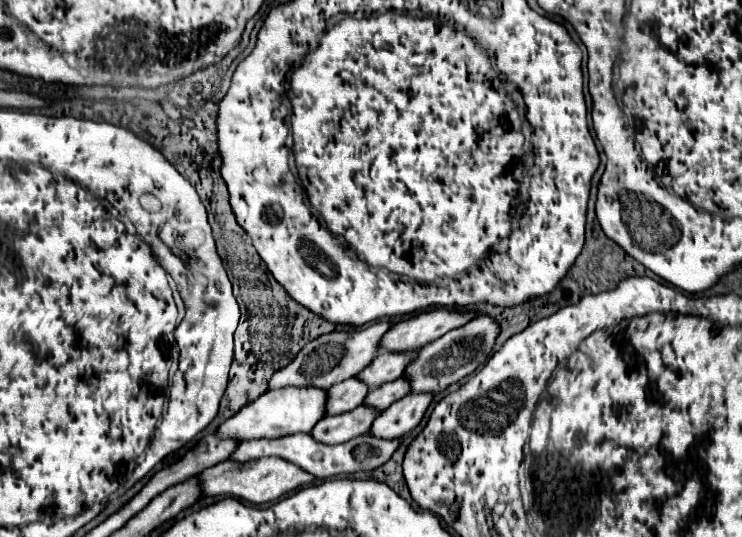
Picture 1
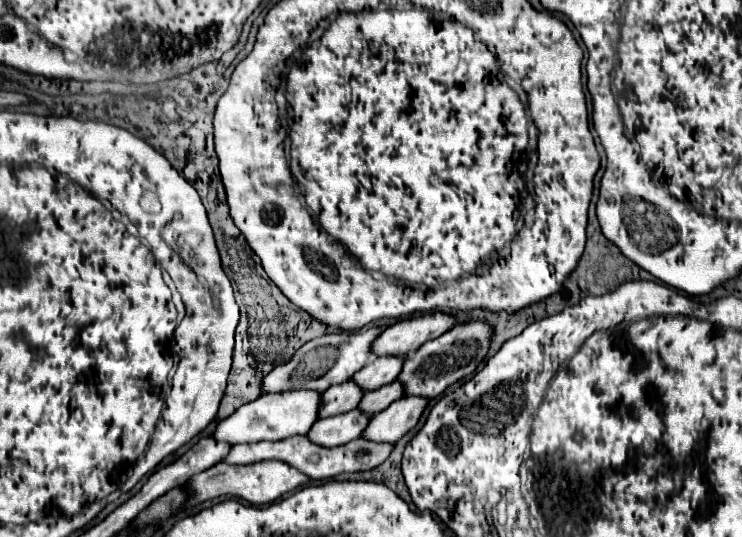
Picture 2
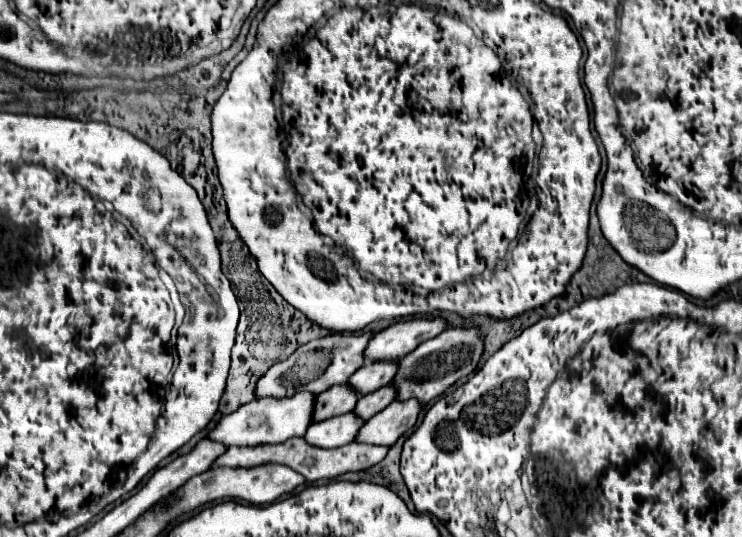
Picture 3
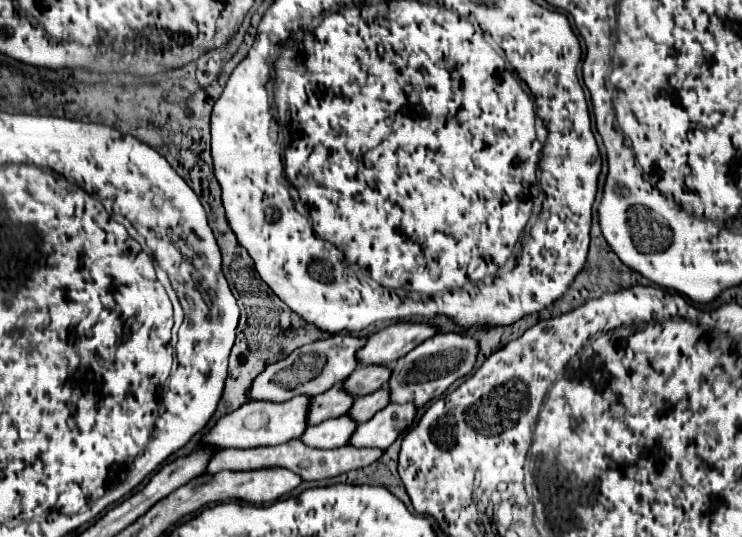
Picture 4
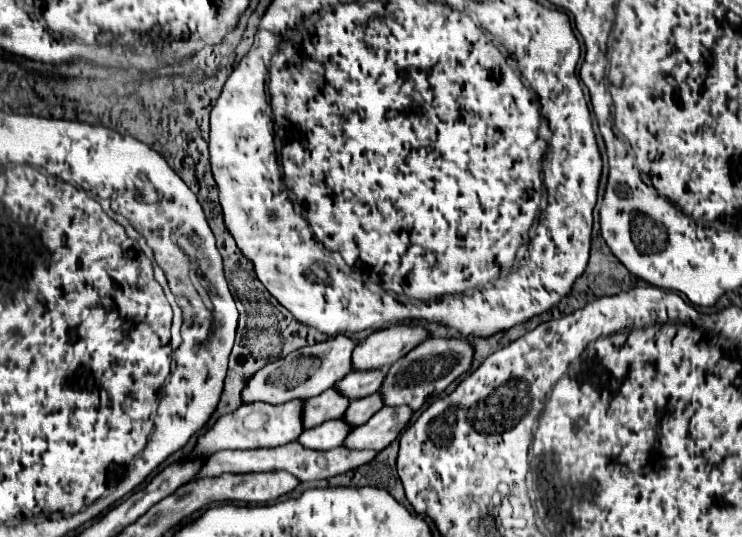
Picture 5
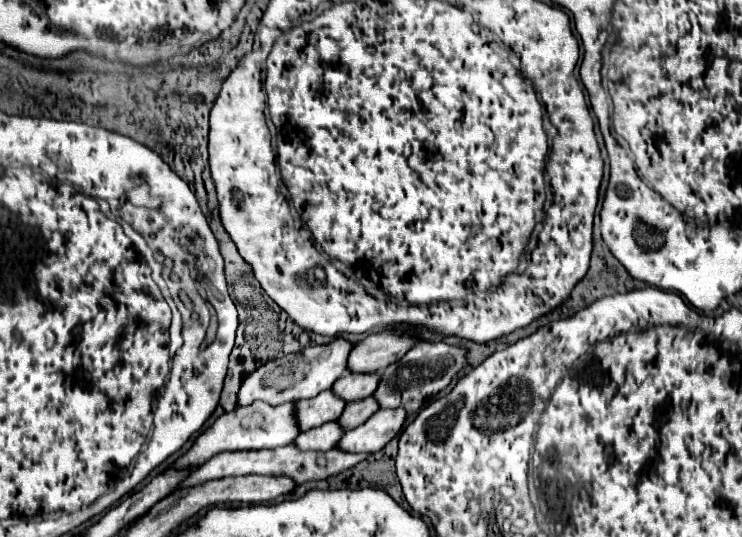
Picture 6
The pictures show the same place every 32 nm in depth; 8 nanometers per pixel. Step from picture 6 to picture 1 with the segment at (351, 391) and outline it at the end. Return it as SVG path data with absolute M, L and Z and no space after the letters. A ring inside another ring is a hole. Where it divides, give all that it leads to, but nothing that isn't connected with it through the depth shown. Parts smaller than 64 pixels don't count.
M380 352L380 356L376 356L368 368L364 368L360 380L368 380L372 388L378 388L380 384L400 378L412 360L414 354L410 352Z

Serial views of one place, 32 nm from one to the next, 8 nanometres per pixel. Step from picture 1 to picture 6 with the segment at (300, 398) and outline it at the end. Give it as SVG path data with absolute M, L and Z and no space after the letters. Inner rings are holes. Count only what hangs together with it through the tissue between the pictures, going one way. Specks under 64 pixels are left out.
M254 402L250 406L238 406L234 412L222 414L204 434L200 434L194 446L174 462L176 468L198 468L214 454L224 450L262 450L262 448L278 448L290 444L300 434L298 418L296 418L296 402L270 406L264 402Z

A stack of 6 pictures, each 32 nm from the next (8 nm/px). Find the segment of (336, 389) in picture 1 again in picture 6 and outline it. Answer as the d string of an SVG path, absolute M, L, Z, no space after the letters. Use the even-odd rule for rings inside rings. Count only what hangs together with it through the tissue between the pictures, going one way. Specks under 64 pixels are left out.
M332 390L322 392L320 396L314 396L310 400L296 402L296 416L302 430L316 428L324 422L338 420L346 408L346 402L336 396Z

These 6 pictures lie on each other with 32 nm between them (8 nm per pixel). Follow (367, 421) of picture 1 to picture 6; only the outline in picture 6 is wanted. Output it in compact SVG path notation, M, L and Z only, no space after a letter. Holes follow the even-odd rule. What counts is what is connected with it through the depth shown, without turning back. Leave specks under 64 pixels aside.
M332 420L322 424L320 428L312 428L306 432L300 432L300 436L296 438L298 448L306 448L306 450L332 450L336 448L336 444L342 440L344 436L344 428L340 426L340 422Z

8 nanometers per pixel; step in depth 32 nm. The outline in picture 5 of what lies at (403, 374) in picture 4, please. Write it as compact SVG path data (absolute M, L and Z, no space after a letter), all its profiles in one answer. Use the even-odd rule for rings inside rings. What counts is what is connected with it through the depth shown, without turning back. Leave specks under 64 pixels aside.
M428 338L410 350L404 358L394 362L380 388L384 392L386 406L408 404L412 410L420 410L430 398L440 396L456 378L470 372L474 360L474 346L468 338Z

